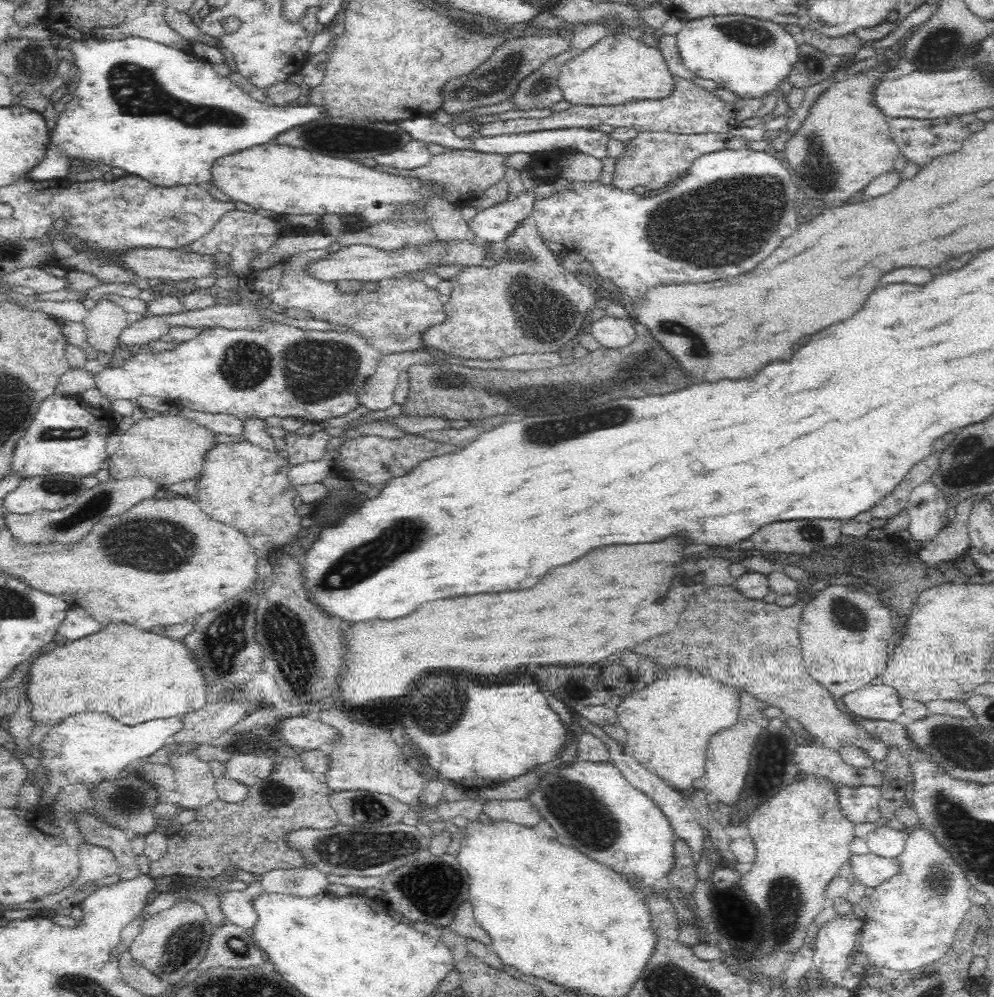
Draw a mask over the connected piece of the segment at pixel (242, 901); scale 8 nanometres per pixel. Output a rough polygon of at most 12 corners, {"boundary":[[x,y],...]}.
{"boundary":[[243,891],[221,895],[228,921],[251,929],[258,915]]}

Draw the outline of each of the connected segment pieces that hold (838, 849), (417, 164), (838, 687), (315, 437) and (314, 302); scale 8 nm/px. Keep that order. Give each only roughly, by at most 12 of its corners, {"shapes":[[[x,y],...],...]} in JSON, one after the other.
{"shapes":[[[798,774],[746,824],[738,883],[764,942],[734,968],[786,972],[851,858],[838,786]],[[411,138],[397,150],[378,154],[378,165],[396,169],[427,166],[426,143]],[[830,585],[805,604],[807,671],[840,698],[884,672],[892,614]],[[284,436],[288,464],[318,462],[326,454],[329,436]],[[290,256],[285,309],[356,333],[382,355],[418,351],[447,314],[423,278],[339,290]]]}

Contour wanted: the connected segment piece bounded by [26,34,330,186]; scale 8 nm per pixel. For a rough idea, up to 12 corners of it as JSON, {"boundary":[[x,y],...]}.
{"boundary":[[146,38],[48,44],[80,81],[33,181],[100,160],[201,186],[330,117]]}

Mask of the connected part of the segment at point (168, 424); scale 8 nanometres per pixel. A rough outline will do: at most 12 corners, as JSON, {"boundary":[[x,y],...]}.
{"boundary":[[187,414],[132,422],[109,476],[192,485],[216,433]]}

